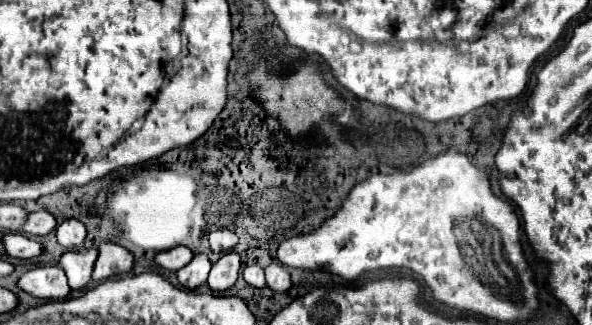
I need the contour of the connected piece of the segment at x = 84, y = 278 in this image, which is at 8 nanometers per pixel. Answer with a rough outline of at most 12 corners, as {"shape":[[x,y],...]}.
{"shape":[[97,248],[69,250],[59,258],[71,290],[89,284]]}

